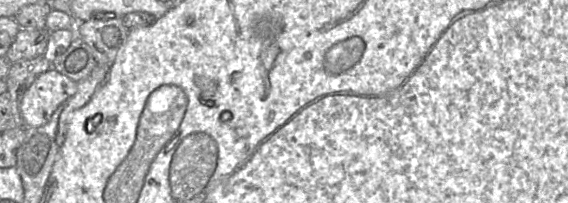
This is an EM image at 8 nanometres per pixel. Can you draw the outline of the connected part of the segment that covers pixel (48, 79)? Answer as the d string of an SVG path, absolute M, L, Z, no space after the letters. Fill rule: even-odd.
M54 68L40 74L24 92L19 111L27 127L45 125L54 111L77 91L78 82Z

